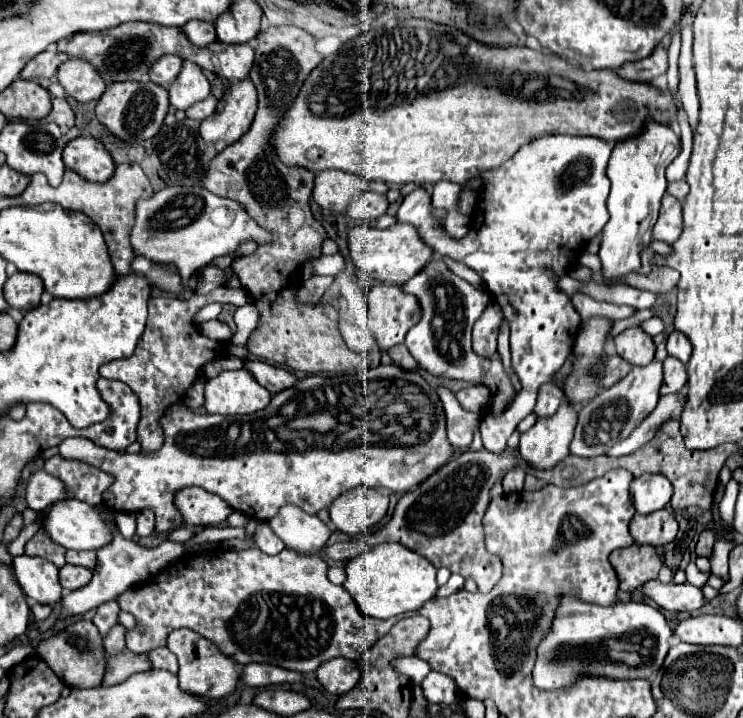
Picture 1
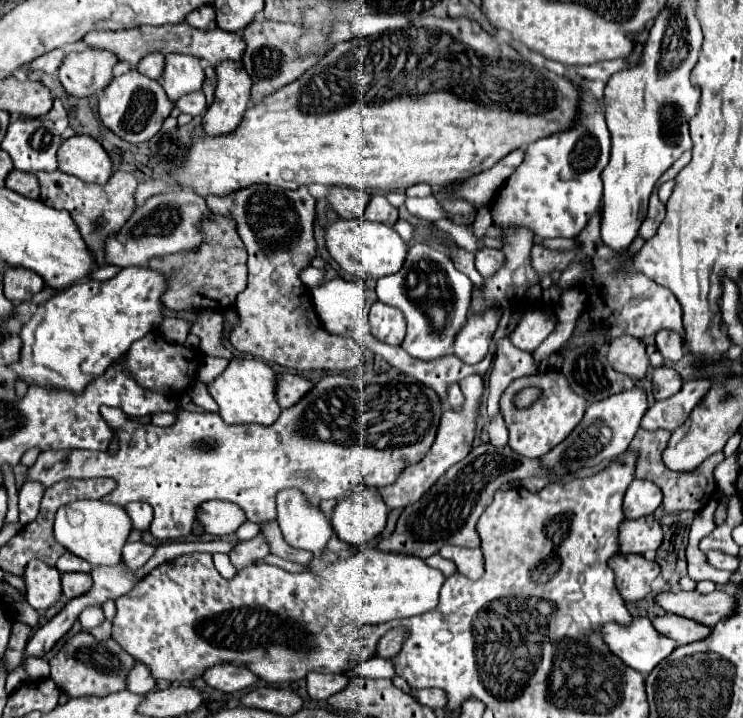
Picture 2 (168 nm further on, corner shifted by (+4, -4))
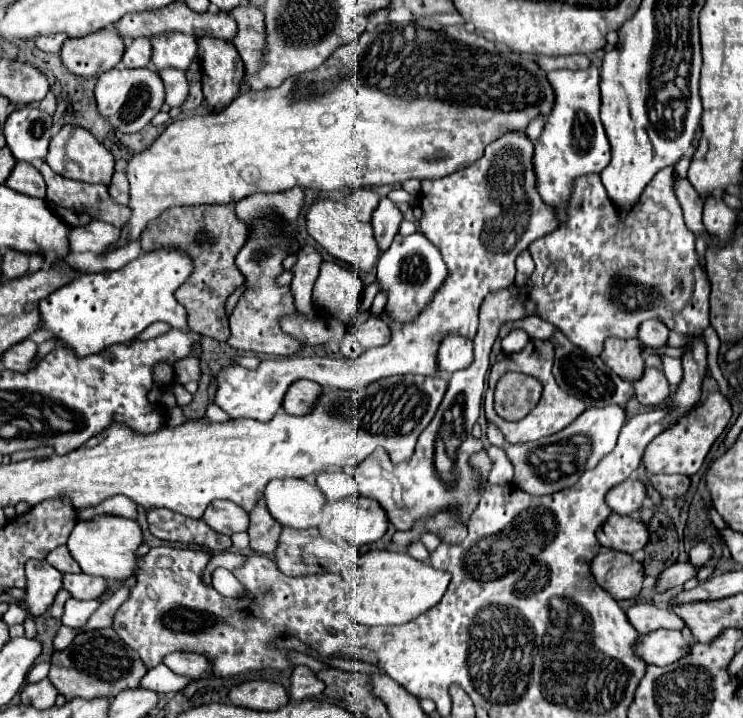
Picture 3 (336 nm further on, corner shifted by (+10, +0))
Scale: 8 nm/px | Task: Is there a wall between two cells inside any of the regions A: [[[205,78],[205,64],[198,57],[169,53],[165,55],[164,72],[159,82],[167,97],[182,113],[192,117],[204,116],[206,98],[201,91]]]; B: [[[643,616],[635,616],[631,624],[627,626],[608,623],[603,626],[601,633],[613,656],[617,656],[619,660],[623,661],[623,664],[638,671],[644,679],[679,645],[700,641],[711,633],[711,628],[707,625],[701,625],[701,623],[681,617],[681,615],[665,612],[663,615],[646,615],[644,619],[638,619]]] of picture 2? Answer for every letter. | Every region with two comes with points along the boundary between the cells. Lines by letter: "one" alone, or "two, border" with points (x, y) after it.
A: two, border (200, 90), (188, 92), (174, 101)
B: two, border (650, 616), (651, 624), (659, 632), (669, 636), (678, 645)

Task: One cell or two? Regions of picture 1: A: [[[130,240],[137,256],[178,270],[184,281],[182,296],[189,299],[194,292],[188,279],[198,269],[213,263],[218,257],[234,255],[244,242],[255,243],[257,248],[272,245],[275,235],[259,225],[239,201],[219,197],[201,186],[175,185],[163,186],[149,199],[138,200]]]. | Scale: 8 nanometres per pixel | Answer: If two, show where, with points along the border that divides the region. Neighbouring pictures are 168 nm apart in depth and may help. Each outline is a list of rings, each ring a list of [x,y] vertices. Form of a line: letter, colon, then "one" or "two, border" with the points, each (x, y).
A: one

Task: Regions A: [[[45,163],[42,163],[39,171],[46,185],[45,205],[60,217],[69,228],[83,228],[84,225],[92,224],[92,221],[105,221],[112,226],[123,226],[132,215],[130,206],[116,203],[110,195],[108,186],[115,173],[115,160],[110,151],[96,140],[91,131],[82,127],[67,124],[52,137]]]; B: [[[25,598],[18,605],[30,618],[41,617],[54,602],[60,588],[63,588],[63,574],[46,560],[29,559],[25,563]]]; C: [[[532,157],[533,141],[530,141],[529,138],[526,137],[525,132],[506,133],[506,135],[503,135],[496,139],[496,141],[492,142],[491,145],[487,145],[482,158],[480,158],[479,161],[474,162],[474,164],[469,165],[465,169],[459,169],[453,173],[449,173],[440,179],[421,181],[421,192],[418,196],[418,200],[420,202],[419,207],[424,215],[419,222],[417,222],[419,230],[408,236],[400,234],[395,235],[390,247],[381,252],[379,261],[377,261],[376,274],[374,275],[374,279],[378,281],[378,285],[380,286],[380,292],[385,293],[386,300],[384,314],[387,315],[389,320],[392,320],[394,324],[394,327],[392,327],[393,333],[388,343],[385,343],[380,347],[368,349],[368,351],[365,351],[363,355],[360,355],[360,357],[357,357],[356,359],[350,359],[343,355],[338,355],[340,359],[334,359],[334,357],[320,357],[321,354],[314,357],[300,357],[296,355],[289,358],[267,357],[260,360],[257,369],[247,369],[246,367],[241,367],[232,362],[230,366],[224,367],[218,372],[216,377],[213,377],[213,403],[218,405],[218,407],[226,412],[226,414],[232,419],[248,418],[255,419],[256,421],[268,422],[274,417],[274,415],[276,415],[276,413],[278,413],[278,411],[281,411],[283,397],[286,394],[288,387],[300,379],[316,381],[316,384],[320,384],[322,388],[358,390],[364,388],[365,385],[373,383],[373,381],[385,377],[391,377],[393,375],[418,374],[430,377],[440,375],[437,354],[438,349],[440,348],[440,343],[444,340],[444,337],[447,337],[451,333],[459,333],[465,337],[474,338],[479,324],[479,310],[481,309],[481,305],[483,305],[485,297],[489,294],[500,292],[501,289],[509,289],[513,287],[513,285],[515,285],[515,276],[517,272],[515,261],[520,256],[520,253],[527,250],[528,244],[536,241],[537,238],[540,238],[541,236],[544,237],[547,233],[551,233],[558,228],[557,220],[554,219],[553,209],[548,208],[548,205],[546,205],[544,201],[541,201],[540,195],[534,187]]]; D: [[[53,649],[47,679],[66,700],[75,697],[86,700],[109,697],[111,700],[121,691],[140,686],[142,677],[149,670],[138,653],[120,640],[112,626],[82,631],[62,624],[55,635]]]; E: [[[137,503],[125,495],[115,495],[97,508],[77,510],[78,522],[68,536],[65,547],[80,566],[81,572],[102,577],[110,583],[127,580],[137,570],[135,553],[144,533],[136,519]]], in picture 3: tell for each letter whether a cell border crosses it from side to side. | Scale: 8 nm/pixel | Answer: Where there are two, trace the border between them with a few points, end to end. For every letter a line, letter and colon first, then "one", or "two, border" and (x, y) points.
A: two, border (45, 161), (55, 172), (65, 177), (108, 185)
B: one
C: two, border (419, 229), (439, 251), (449, 274), (445, 283), (415, 320), (403, 325), (394, 325)
D: two, border (81, 630), (66, 647), (54, 650)
E: two, border (79, 519), (87, 519), (96, 514), (109, 513), (135, 520)

